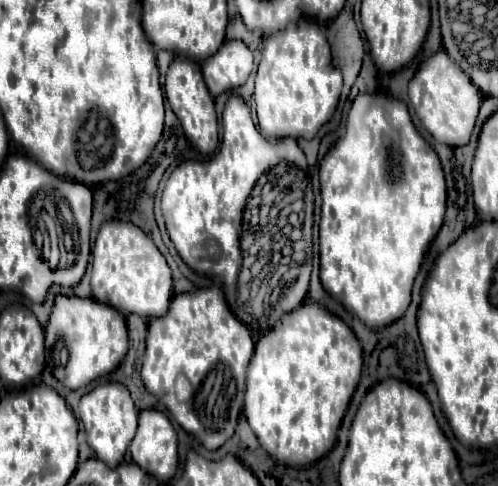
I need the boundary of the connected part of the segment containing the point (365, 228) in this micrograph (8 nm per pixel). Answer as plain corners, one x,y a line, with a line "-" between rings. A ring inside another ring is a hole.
362,94
354,100
350,114
348,114
348,126
346,126
346,134
342,140
336,142
336,146
330,148
330,152
324,156
324,160
320,161
320,191
322,197
321,218
320,218
320,282
324,286
324,290
334,296
336,300
342,302
342,306
352,312
354,316
360,318
360,322
364,322
366,326
370,326
372,330
376,328
386,328
390,326
394,320
398,320
408,304
410,304
410,294
412,294
412,284
414,278
422,266
424,254
430,246
430,242
436,238
446,212
446,184
444,184
444,172
438,160
438,154
432,150
432,146
416,132
408,108
404,102
390,98
388,94
-
388,136
400,136
400,148
402,148
402,164
400,164
400,174
398,178
390,178
390,166
392,160
388,156
386,150
386,140

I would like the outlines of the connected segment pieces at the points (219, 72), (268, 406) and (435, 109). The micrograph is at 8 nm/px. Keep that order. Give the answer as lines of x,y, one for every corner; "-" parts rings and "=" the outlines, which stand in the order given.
226,40
226,44
222,44
222,48
202,64
204,82
214,98
242,86
252,70
252,52
240,40
=
302,304
290,312
290,316
284,316
274,330
266,332
258,340
248,366
244,416
260,446
272,458
290,468
306,468
334,448
336,432
350,404
350,398
356,392
360,374
362,348
354,332
320,304
=
436,52
420,66
408,86
408,96
418,120
436,142
452,148
468,144
478,118
482,92
470,84
470,78
458,68
458,64
454,64
454,60
450,60
450,56
446,56
446,52

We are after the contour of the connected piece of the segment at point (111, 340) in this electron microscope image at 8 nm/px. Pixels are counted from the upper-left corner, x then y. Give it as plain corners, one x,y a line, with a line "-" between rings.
58,296
50,322
46,326
48,336
60,336
68,350
68,362
54,366
52,374
70,390
88,386
100,376
110,374
118,368
122,358
128,352
128,330
126,318
106,304
98,304
92,298
66,298

